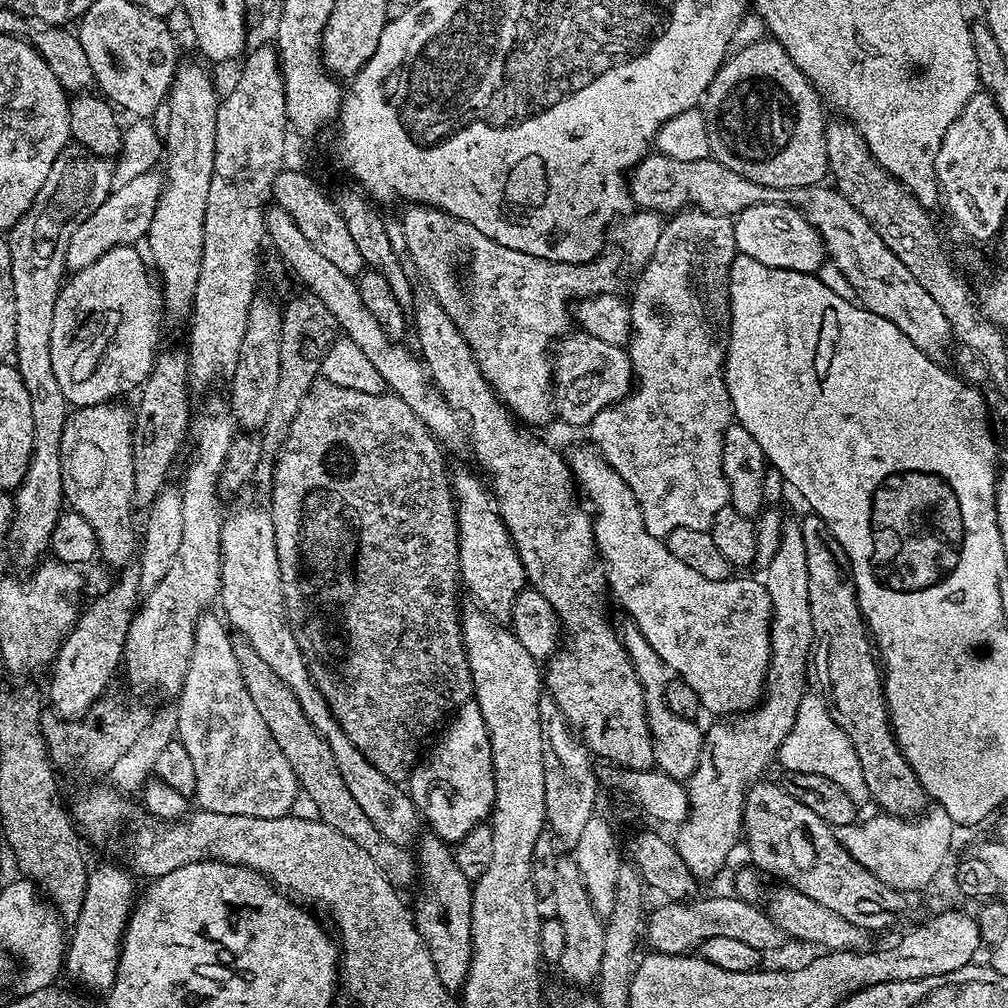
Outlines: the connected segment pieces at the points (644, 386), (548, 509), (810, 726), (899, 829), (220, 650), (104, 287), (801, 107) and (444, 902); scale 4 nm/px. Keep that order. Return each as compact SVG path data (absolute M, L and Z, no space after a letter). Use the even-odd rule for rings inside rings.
M692 206L683 212L675 213L665 223L662 238L658 238L658 246L654 246L654 254L650 254L647 264L639 269L640 277L636 280L636 293L632 298L630 297L632 333L631 339L626 345L626 351L632 363L635 390L629 392L617 404L603 408L590 425L591 443L595 444L604 455L604 461L608 463L608 467L619 474L622 482L626 482L626 486L630 486L630 490L642 510L642 522L646 526L646 530L661 538L668 537L670 530L679 528L709 531L714 514L718 514L718 510L729 507L730 504L728 483L722 470L722 446L724 445L724 431L728 429L729 424L733 423L734 417L730 394L726 390L724 381L723 367L726 344L722 339L722 333L728 327L728 271L737 255L733 217L719 216L713 212L702 212L699 208Z
M421 290L415 293L410 320L411 323L412 320L416 323L416 340L420 343L418 352L428 375L432 377L432 383L447 400L448 405L456 409L466 421L466 436L468 432L469 438L472 439L472 448L476 451L476 460L484 467L485 474L492 476L490 488L494 493L494 503L504 519L508 537L512 539L516 553L520 555L527 583L537 588L542 598L546 598L546 602L550 602L556 617L560 620L564 641L562 647L552 653L542 676L547 695L552 696L561 708L570 728L593 757L601 756L601 761L618 767L638 771L651 769L656 759L652 735L648 729L644 691L638 682L638 674L634 670L632 660L620 643L617 629L614 624L612 628L607 614L599 608L599 604L604 600L603 592L606 592L606 569L600 559L600 553L596 550L596 535L592 529L593 517L589 509L583 503L580 505L572 493L574 477L567 459L563 455L559 456L550 445L543 444L540 440L531 440L523 432L525 429L517 423L488 384L466 338L431 292Z
M806 694L802 702L798 702L798 714L794 718L794 726L790 726L790 734L782 742L778 753L778 764L784 772L801 772L802 774L824 775L832 782L846 790L857 806L869 799L866 781L862 778L858 756L850 739L839 728L831 717L827 701L820 694Z
M932 806L915 818L877 815L870 817L861 828L849 827L842 836L844 848L862 867L889 887L905 894L925 891L939 868L949 859L948 851L954 845L954 825L950 814Z
M208 610L200 617L196 623L192 657L184 685L180 687L180 706L174 710L178 740L184 743L184 752L192 763L191 775L196 777L194 800L196 798L195 803L201 809L217 814L282 818L291 813L292 804L298 795L296 775L294 770L290 770L290 762L286 762L286 754L278 750L278 742L274 742L274 734L270 734L270 726L266 726L258 706L254 706L250 690L246 690L246 682L236 657L236 644L228 637L228 632L230 628L223 615L215 616L212 610Z
M132 246L111 248L106 254L98 258L90 266L86 266L80 272L75 273L61 287L56 305L54 306L54 318L50 326L50 362L54 362L54 375L58 378L58 386L62 386L62 394L68 399L69 405L83 406L86 404L106 404L120 398L123 392L139 389L148 376L152 373L150 362L158 355L156 343L160 340L160 320L162 321L162 293L154 283L153 273L146 263L145 257L136 253L137 249Z
M765 38L753 44L747 44L744 48L736 48L721 64L710 86L704 92L702 111L706 122L706 138L711 159L722 162L726 170L734 170L734 174L742 174L742 178L750 178L750 182L758 182L758 186L767 188L815 188L823 181L820 180L823 176L829 175L828 155L826 154L826 115L824 116L826 108L822 103L822 97L802 74L802 70L794 66L794 58L786 54L786 50L778 41Z
M432 834L429 837L429 840L421 839L418 844L418 849L420 848L420 856L418 852L420 901L417 902L416 908L414 904L414 919L418 934L426 942L426 950L430 950L434 970L438 970L438 982L442 982L442 986L446 986L449 992L456 994L463 989L472 961L472 889L474 884L466 874L462 874L453 849L439 836Z

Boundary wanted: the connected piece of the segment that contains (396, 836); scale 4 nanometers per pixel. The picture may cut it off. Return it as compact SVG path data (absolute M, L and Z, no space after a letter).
M248 504L245 508L236 508L224 516L220 539L218 604L224 607L222 612L227 623L235 631L237 628L244 635L241 637L258 654L258 658L262 658L262 662L266 662L266 666L270 666L270 670L274 670L274 674L278 674L278 678L282 678L282 682L286 682L286 686L294 690L294 698L298 698L306 718L310 718L310 722L330 746L334 762L338 762L338 770L342 773L354 802L358 802L358 807L366 813L366 818L374 822L386 842L394 842L394 846L411 849L421 835L420 824L422 828L422 817L416 810L415 802L407 791L399 792L396 789L399 787L386 779L382 770L375 768L362 754L362 750L358 750L358 746L350 742L346 730L340 726L336 713L329 706L319 683L314 679L305 649L290 623L284 602L284 583L276 549L276 531L272 513L267 507L255 508L254 505Z

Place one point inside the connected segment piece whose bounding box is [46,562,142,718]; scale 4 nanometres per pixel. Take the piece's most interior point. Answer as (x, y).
(90, 655)

